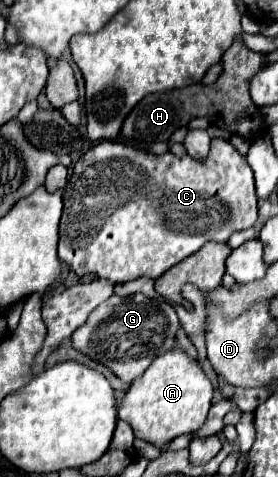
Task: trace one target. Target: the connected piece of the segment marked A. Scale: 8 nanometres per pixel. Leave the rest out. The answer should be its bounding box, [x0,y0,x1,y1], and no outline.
[119,347,213,447]

